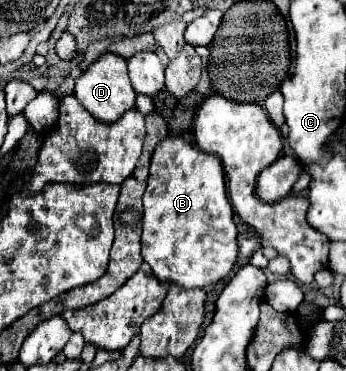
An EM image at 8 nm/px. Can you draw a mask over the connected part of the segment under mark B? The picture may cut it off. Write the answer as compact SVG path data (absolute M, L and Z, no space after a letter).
M166 136L152 154L150 176L148 176L146 184L148 186L146 186L146 192L144 192L144 218L142 218L142 258L144 258L144 262L150 264L156 278L160 282L178 284L182 288L204 288L204 286L210 286L210 284L216 284L216 282L224 280L228 276L228 272L232 270L236 258L238 258L238 228L234 224L234 210L232 210L232 204L228 200L228 190L226 190L226 184L224 184L224 170L222 170L220 160L216 156L208 156L206 152L200 152L198 148L194 148L190 142L186 142L180 136Z

